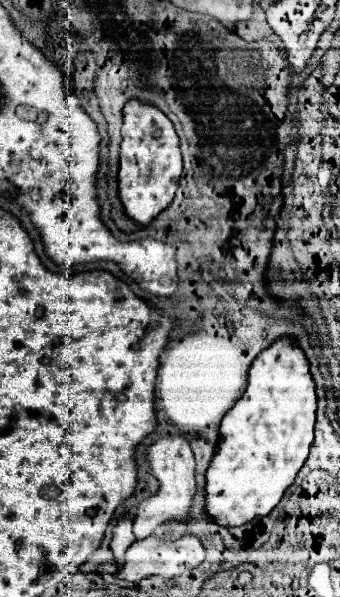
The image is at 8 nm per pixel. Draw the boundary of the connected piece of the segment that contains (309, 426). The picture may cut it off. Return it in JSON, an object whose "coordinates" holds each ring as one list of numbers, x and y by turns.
{"coordinates":[[291,336,277,338,271,346,261,350,249,368,247,390,241,400,225,414,219,428,219,446,205,474,207,478,207,506,209,516,221,526,243,526,253,518,267,516,293,484,301,466,309,456,315,430,317,394,315,380,309,372,309,360,301,346]]}

